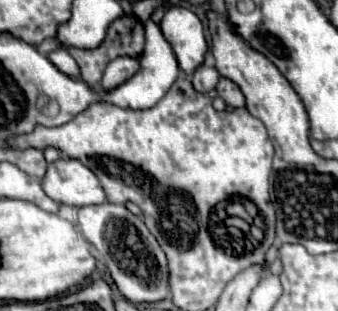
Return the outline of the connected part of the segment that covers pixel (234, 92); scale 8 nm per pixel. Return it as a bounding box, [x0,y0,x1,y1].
[216,77,244,107]

